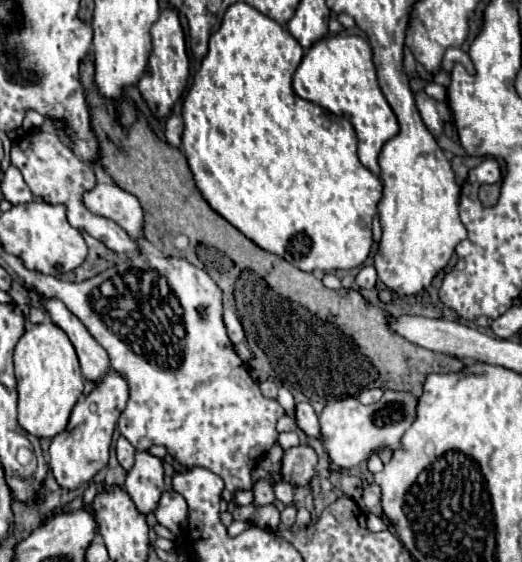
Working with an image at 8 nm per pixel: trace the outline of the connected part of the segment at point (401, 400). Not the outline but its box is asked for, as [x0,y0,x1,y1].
[320,391,418,469]

